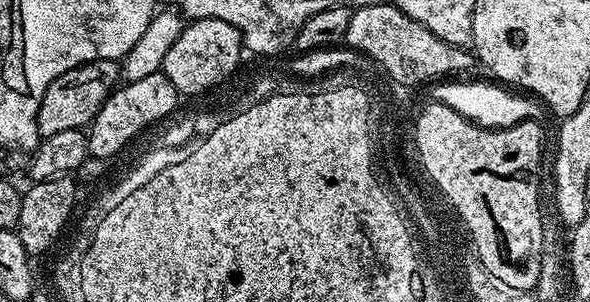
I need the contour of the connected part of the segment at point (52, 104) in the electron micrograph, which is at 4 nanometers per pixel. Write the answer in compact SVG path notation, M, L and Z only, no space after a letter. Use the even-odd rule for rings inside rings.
M92 61L59 75L59 79L49 84L43 95L43 103L39 105L38 134L42 138L47 138L58 134L59 131L84 130L92 125L93 117L100 111L101 104L107 100L118 84L117 77L119 81L117 61Z

